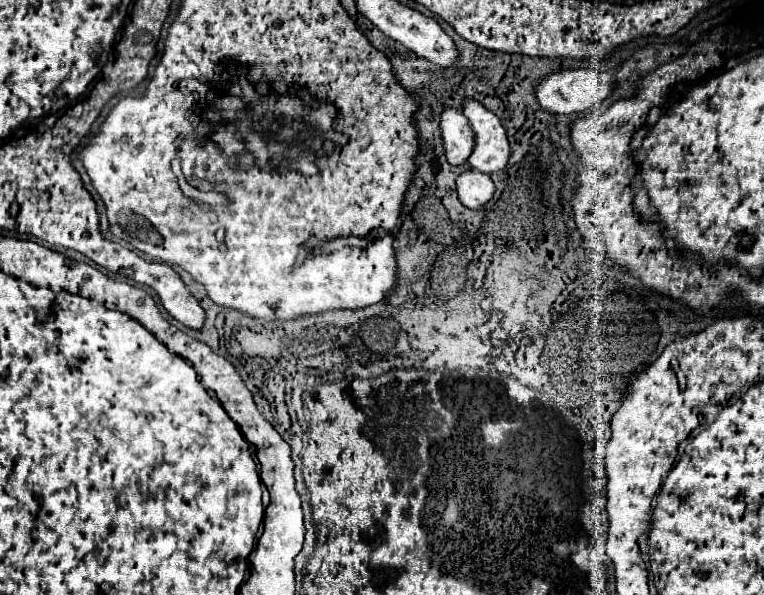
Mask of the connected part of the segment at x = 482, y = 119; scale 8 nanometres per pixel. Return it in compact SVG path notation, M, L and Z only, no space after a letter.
M463 99L461 113L473 129L473 151L467 163L483 173L501 171L509 159L509 143L499 117L475 99Z

